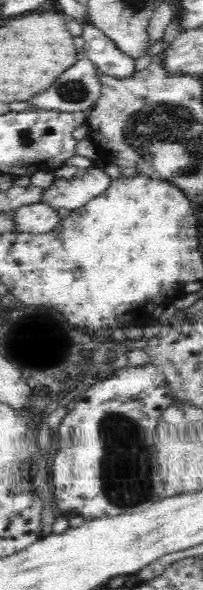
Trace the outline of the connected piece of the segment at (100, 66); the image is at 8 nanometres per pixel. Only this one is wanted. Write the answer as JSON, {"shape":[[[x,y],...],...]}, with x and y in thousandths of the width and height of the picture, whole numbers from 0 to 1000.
{"shape":[[[404,37],[404,44],[414,54],[399,63],[419,71],[409,88],[473,119],[586,137],[670,125],[660,114],[675,114],[685,107],[621,97],[621,92],[581,85],[567,73],[527,64],[493,47],[453,37],[438,41]]]}

